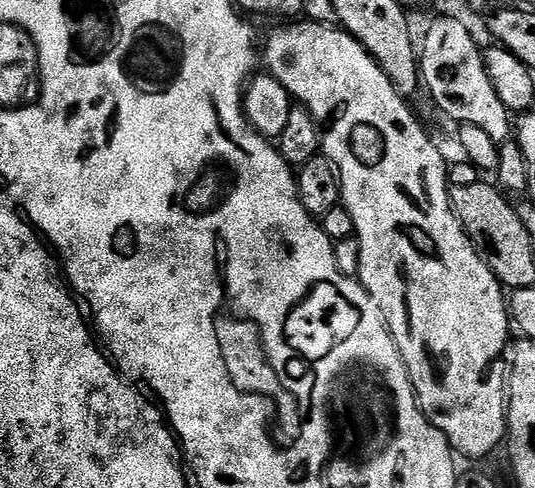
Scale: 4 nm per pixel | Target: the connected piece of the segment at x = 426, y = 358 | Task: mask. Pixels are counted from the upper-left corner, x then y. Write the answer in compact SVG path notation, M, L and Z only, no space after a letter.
M297 22L286 23L289 24L286 28L277 28L270 34L269 41L265 44L265 52L263 48L263 64L264 60L266 64L264 67L268 74L283 84L300 107L306 108L313 115L313 121L317 123L321 133L320 151L337 167L337 173L341 175L343 206L351 214L355 239L361 247L359 282L385 318L385 324L388 325L395 346L401 355L401 362L405 365L404 375L417 396L417 405L421 407L423 415L444 434L454 453L461 455L462 452L463 455L477 460L480 456L495 451L497 443L500 440L502 443L507 436L507 384L502 373L501 376L497 373L497 363L500 360L502 363L507 352L507 345L511 340L511 335L509 336L511 317L503 285L497 281L495 274L487 266L487 262L483 262L480 254L473 249L473 243L469 241L465 228L453 212L453 206L449 203L451 185L447 160L441 157L440 150L433 145L433 140L425 133L424 126L413 117L412 110L405 105L408 104L406 97L397 91L396 86L389 80L389 75L381 69L372 54L355 37L350 36L340 27L312 22L293 23Z

